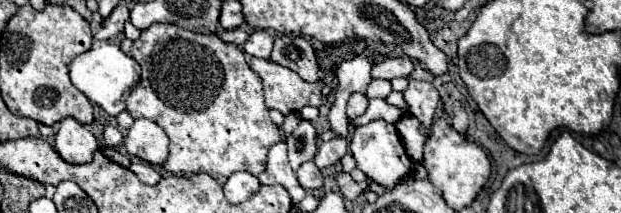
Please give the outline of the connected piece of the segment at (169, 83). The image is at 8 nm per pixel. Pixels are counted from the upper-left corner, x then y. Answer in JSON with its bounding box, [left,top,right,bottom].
[127,23,281,185]

